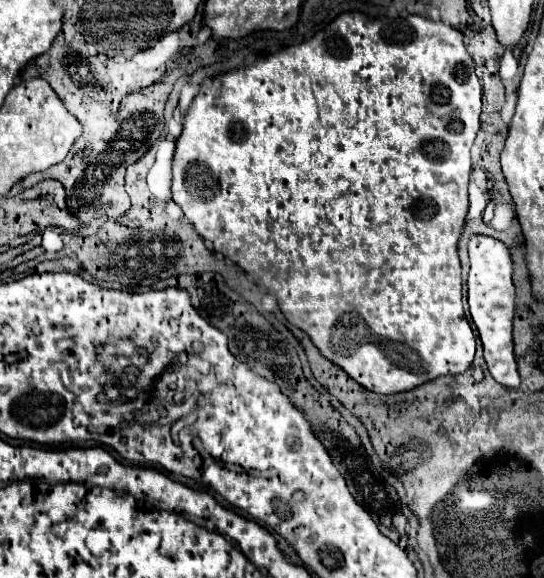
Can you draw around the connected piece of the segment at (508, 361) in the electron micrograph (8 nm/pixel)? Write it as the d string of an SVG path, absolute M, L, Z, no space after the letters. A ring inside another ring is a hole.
M472 235L468 243L470 275L468 275L468 305L472 321L484 345L484 359L490 375L504 387L520 387L520 373L514 355L512 321L516 315L516 289L512 283L512 255L504 243L488 235Z

